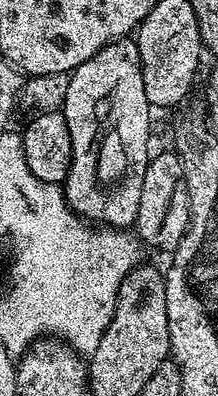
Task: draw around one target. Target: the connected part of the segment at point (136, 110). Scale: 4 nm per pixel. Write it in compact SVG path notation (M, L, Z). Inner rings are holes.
M126 38L109 44L99 54L87 58L69 78L64 106L67 130L71 134L71 166L65 176L65 201L78 216L101 226L128 229L136 225L139 194L143 194L143 174L151 159L149 152L149 111L151 105L140 69L136 39Z

